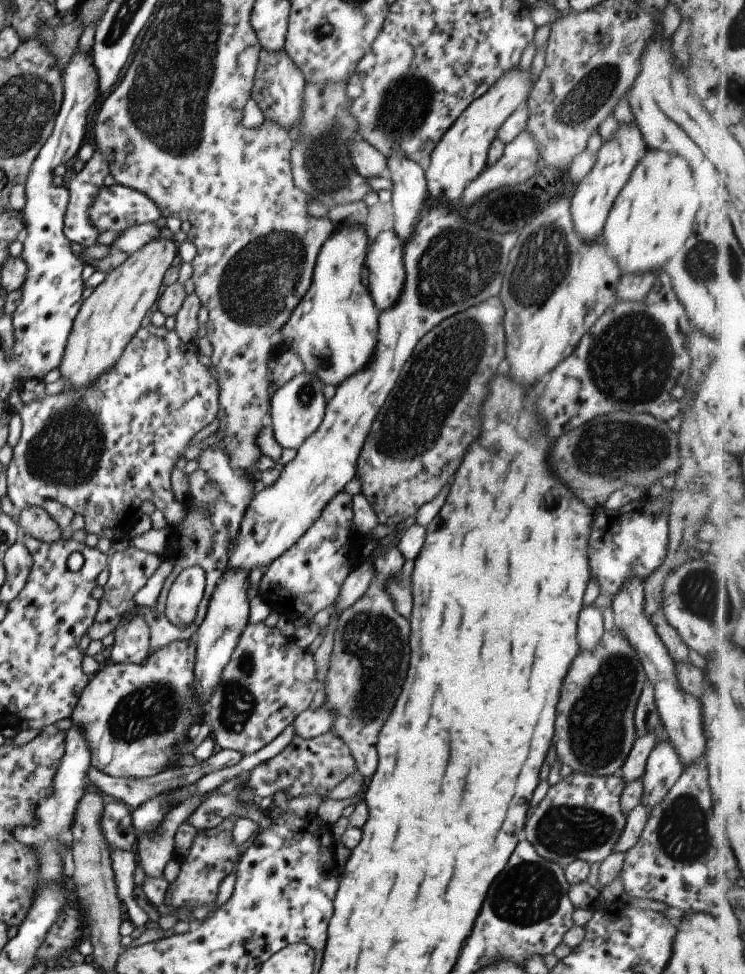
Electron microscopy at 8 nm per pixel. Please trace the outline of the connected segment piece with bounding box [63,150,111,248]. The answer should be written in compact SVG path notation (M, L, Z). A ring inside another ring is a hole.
M95 150L84 168L79 173L72 173L66 185L69 203L63 231L68 240L78 242L83 248L97 244L100 233L90 222L89 208L110 171L100 151Z

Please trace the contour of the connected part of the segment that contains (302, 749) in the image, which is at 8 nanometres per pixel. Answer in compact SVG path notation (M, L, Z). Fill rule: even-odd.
M330 732L311 739L296 735L279 755L253 768L249 780L240 789L250 789L255 798L265 802L276 792L284 792L288 800L316 792L324 802L330 799L329 791L356 770L350 747L338 735Z

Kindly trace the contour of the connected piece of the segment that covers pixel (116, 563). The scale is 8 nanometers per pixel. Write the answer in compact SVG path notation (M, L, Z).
M128 544L125 549L116 551L112 558L110 558L109 565L107 566L109 579L103 586L104 594L98 601L99 607L94 617L94 622L92 622L87 630L88 638L91 638L91 640L103 640L104 637L113 634L115 628L120 624L121 616L135 606L134 595L156 572L163 559L164 557L136 548L132 544Z

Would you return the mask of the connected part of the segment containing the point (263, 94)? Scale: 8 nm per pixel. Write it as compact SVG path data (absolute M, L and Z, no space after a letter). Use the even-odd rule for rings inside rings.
M261 47L251 98L260 105L266 119L277 122L288 130L295 127L302 118L302 95L305 84L303 72L285 49L271 51Z

